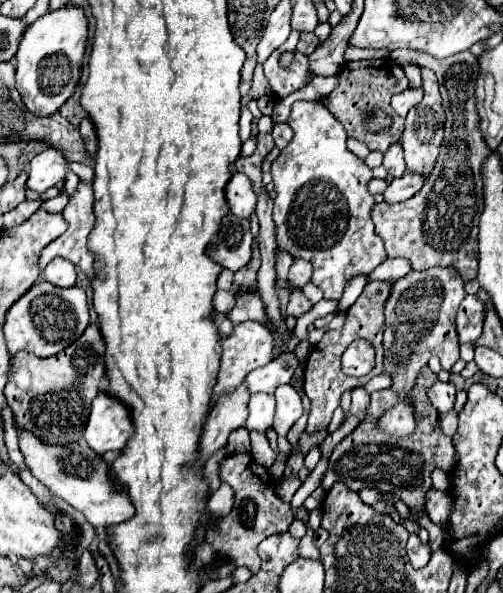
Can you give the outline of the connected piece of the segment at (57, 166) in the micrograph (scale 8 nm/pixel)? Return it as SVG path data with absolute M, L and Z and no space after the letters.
M46 149L30 161L26 187L36 193L44 193L46 189L62 181L66 177L66 171L68 171L68 161L62 155L62 151Z

